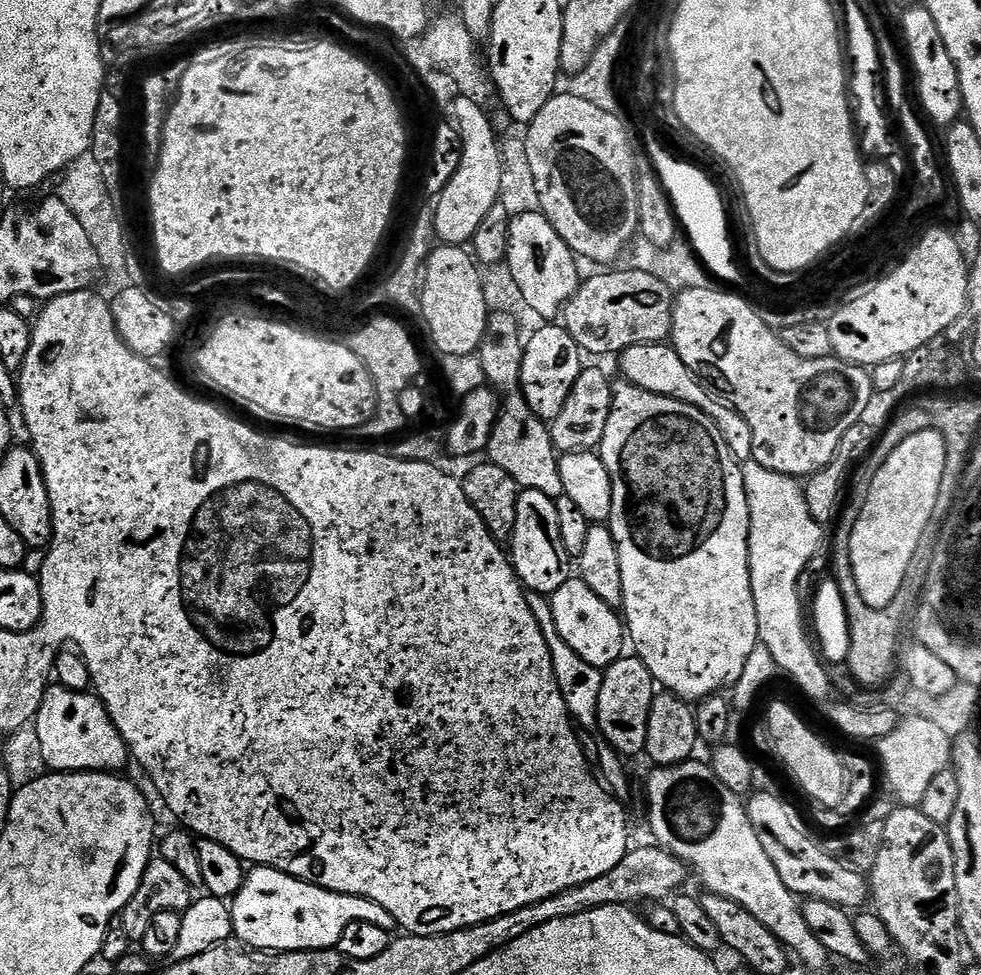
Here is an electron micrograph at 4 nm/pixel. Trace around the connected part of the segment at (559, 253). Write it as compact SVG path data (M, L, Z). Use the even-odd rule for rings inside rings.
M531 212L513 216L508 239L508 259L506 261L514 282L522 289L522 295L532 309L538 310L546 322L552 322L563 313L568 299L578 291L582 283L578 257L575 252L558 238L558 230L550 226L543 212Z

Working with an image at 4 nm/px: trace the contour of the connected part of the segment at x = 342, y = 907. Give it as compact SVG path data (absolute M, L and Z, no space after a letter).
M256 866L245 875L242 888L230 901L232 910L232 934L243 947L257 952L313 952L314 950L335 949L342 938L342 930L350 926L350 922L370 922L370 926L378 926L390 934L397 931L394 918L378 902L370 902L361 896L338 894L325 888L314 886L305 880L294 878L277 868Z

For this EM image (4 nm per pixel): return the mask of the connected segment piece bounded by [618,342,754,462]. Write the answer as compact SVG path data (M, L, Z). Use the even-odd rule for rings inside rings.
M671 343L635 344L624 352L619 353L619 360L620 372L624 375L621 377L627 383L659 396L669 396L675 400L681 400L698 410L702 410L702 414L709 416L718 426L718 430L722 434L726 446L730 446L735 460L743 462L752 459L754 434L750 434L750 426L746 422L744 415L736 411L731 403L725 402L723 399L713 395L702 381L693 374L690 366L686 366L686 362L682 362L682 358L676 353Z

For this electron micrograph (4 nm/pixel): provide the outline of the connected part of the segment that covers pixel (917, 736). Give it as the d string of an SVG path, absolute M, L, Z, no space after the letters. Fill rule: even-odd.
M911 714L905 715L905 717L897 723L895 730L890 735L877 741L876 748L878 748L878 754L882 758L890 788L898 798L897 803L903 807L919 807L927 787L930 786L931 779L951 765L953 739L949 738L929 719Z

